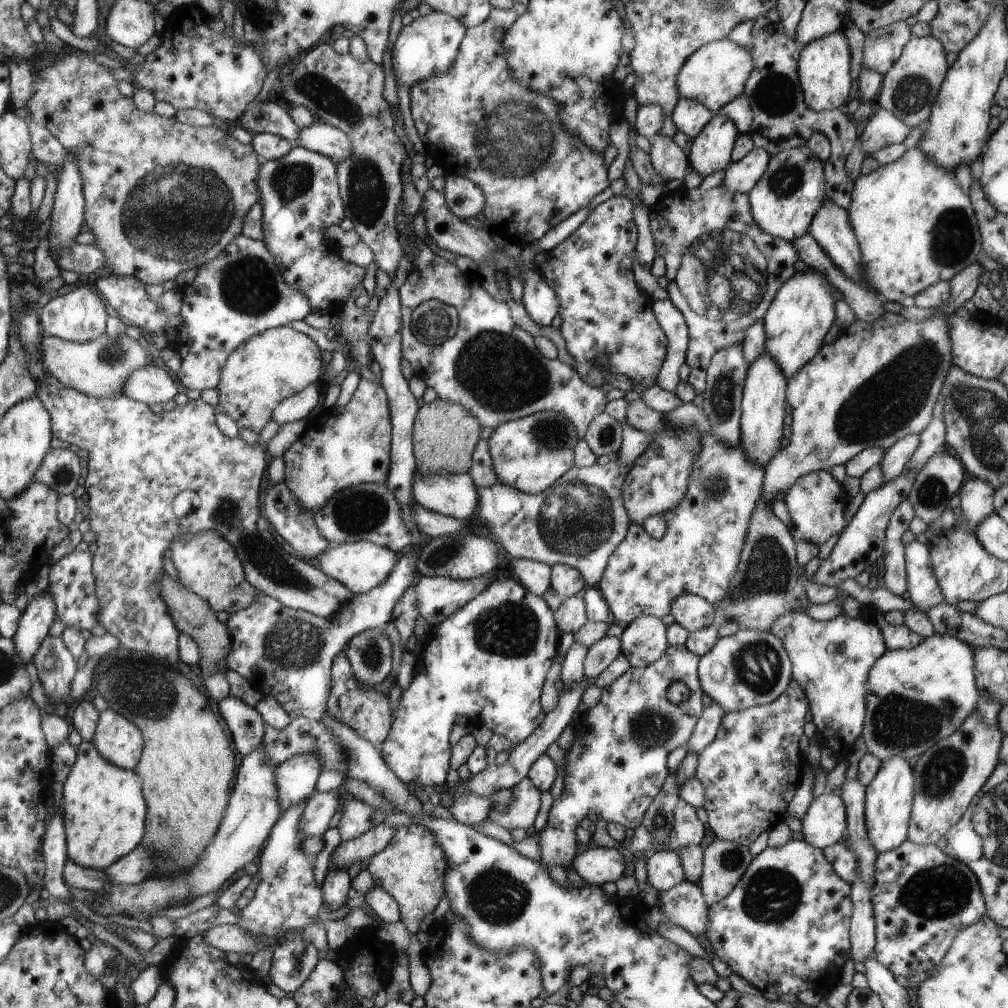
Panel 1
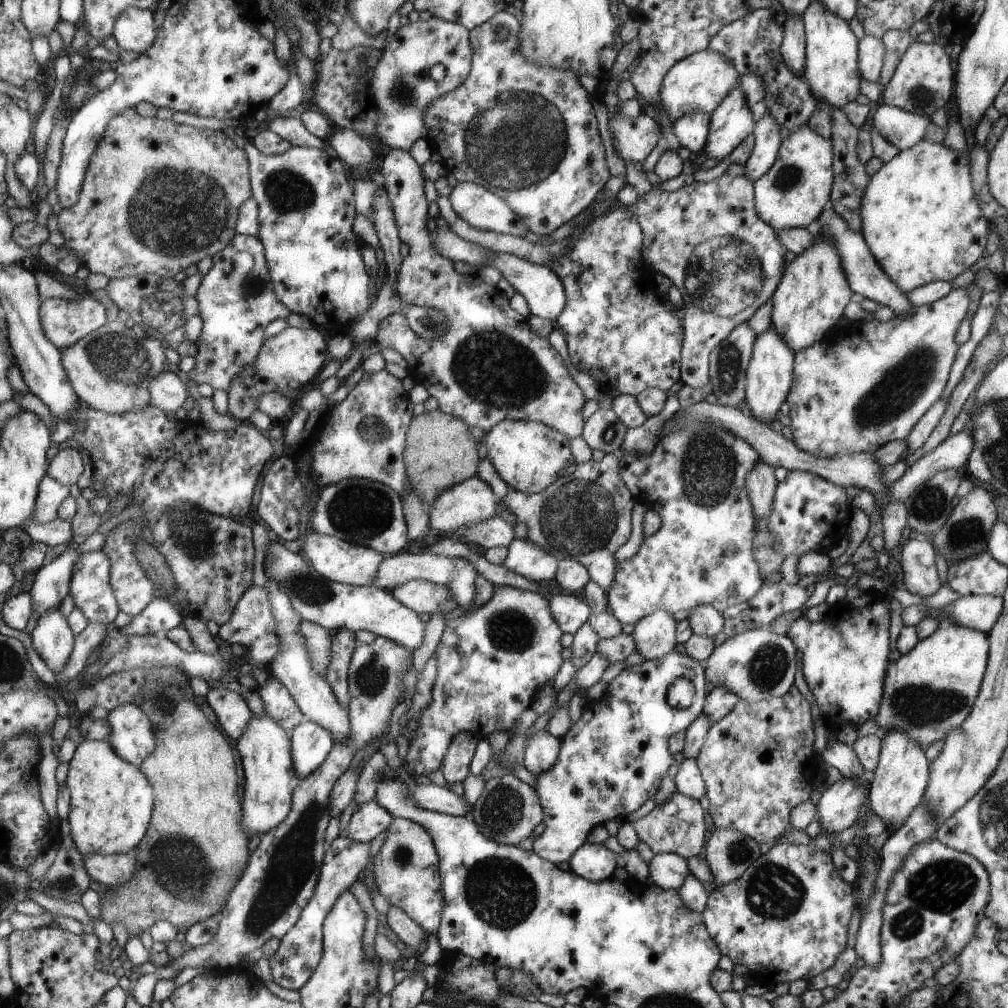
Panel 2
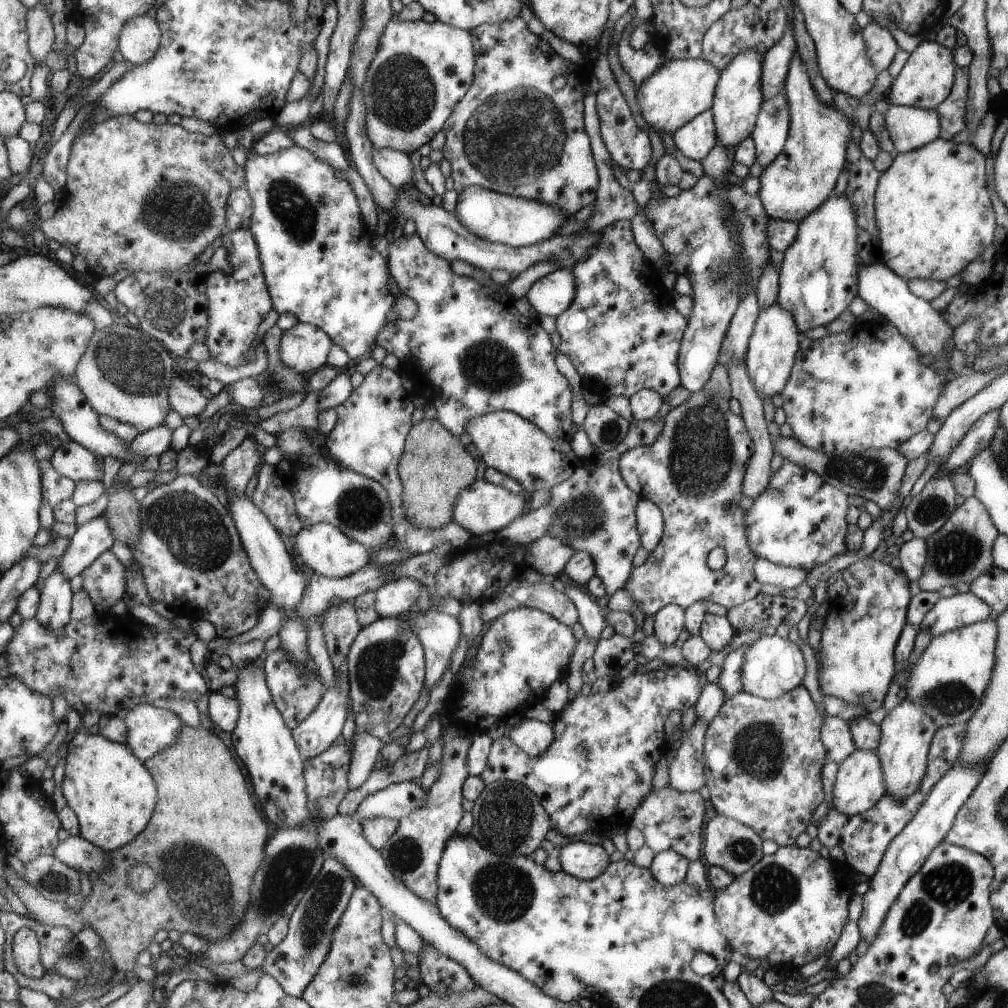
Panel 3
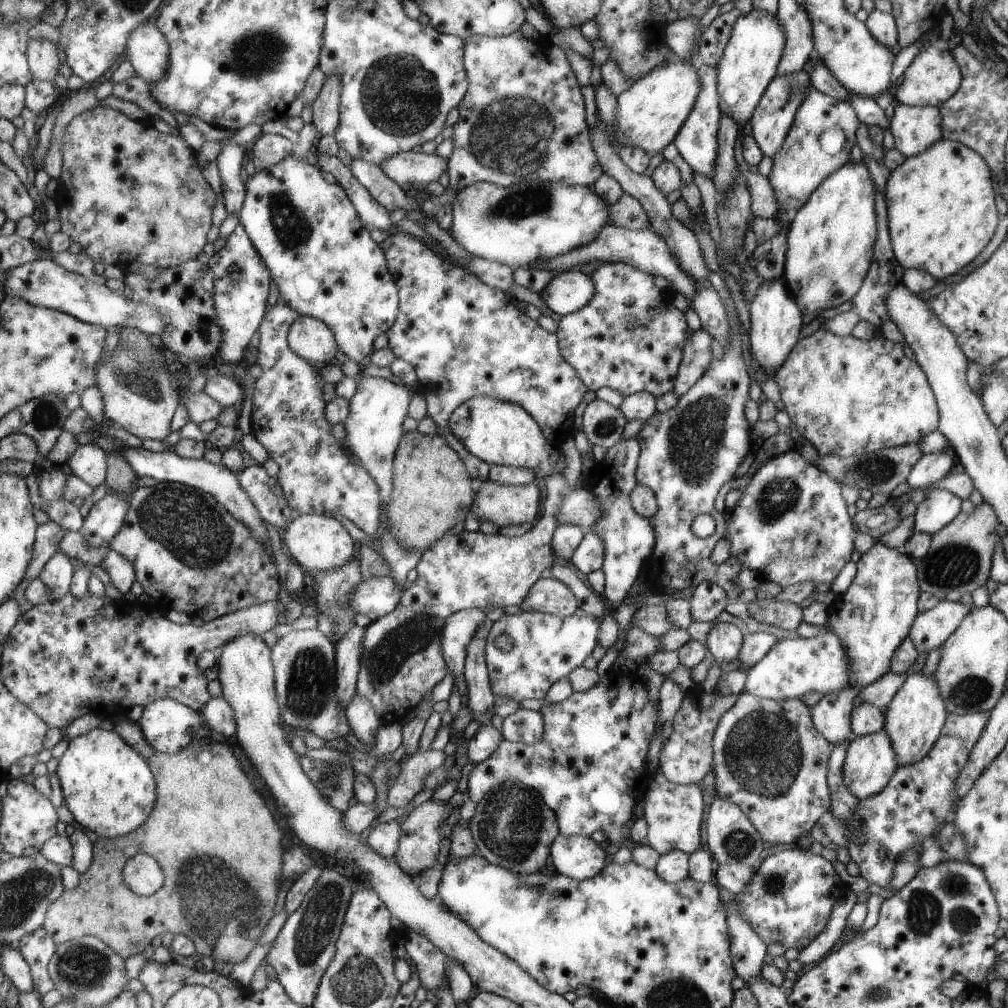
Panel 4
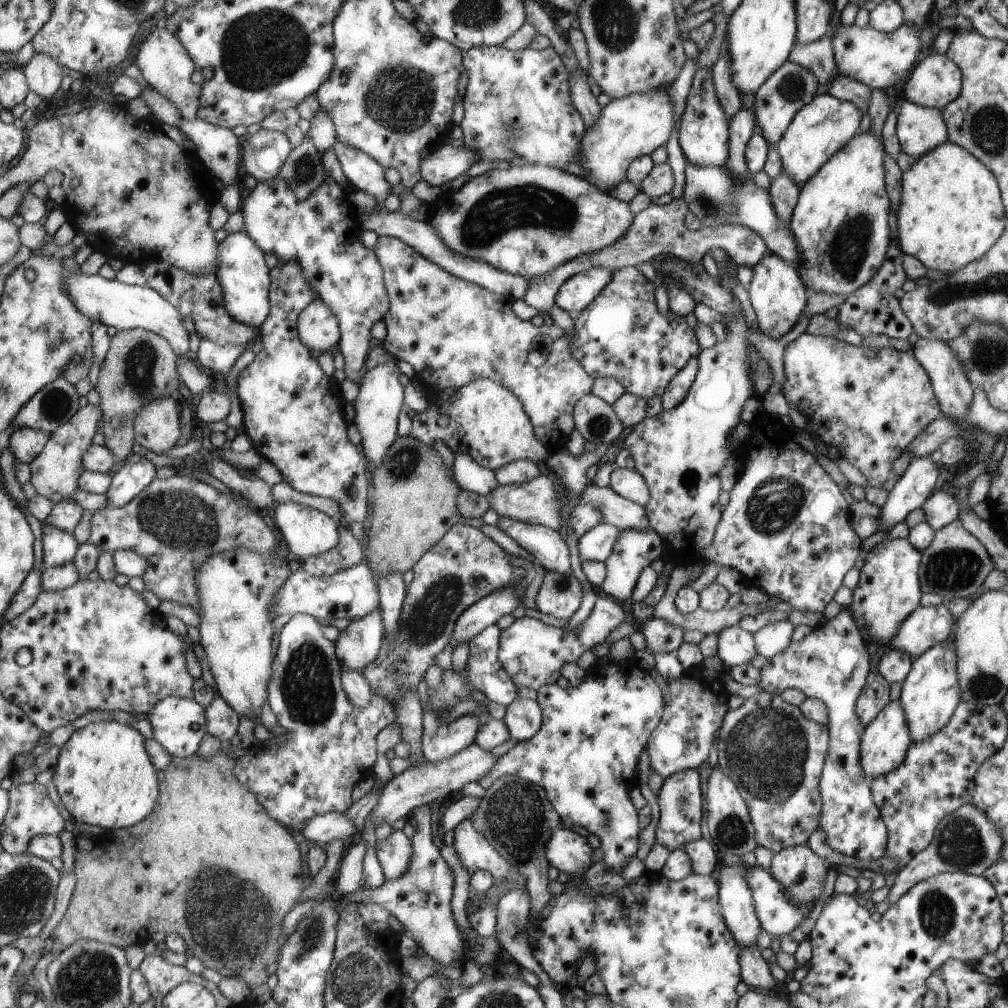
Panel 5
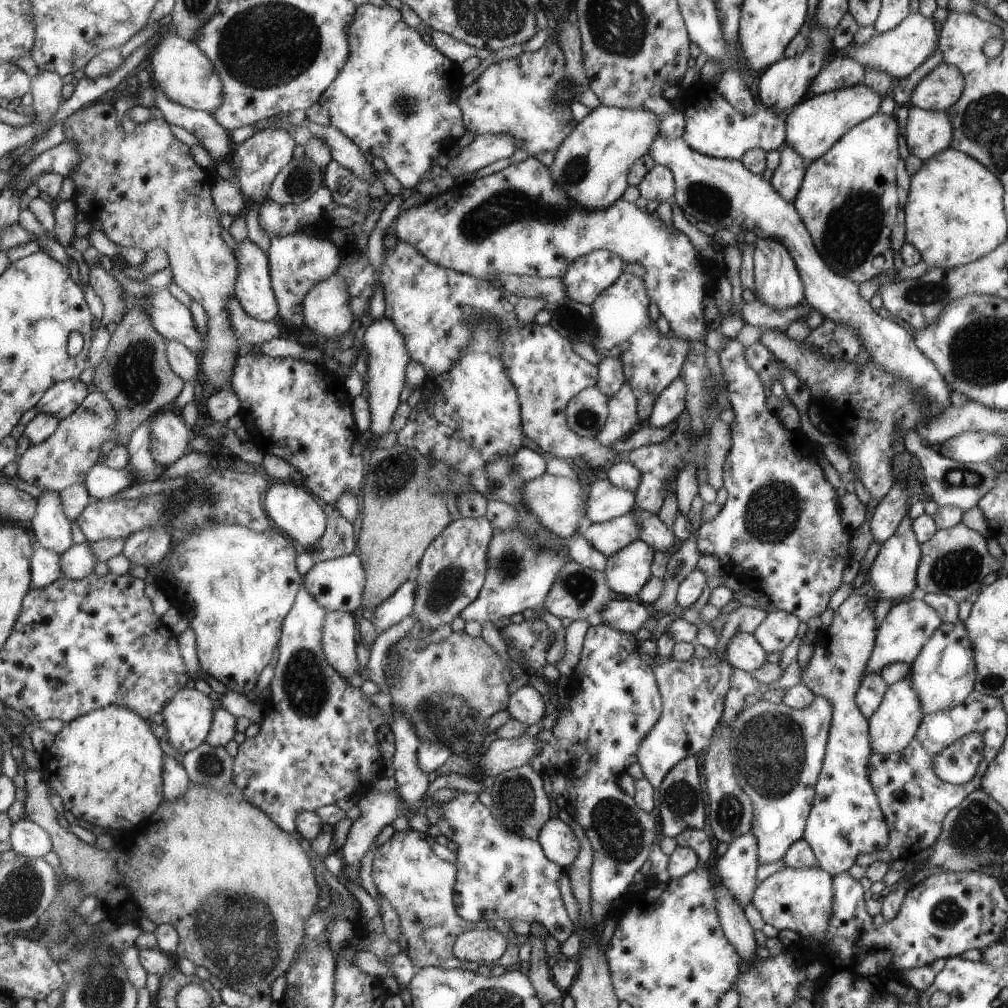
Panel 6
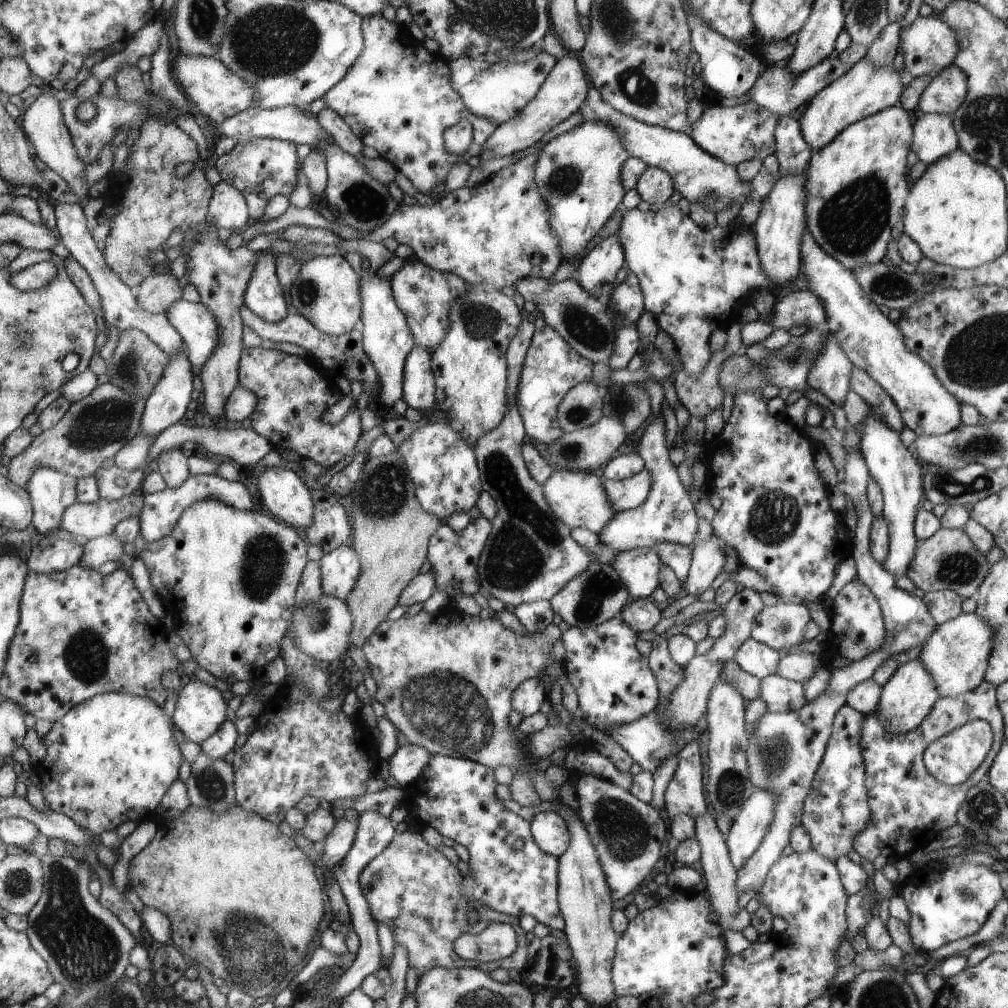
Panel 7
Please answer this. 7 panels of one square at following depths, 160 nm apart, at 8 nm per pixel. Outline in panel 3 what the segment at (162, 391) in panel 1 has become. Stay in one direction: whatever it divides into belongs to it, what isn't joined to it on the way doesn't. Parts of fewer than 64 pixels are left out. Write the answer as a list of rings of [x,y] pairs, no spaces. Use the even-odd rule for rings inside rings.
[[[174,375],[170,388],[170,398],[173,409],[182,418],[187,416],[198,417],[209,400],[203,396],[203,392],[191,384],[186,384],[182,375]]]

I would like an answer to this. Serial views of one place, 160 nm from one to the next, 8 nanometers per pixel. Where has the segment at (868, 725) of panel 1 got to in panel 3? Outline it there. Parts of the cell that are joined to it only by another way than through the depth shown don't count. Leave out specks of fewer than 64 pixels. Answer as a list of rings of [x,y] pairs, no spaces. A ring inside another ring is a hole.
[[[987,616],[985,620],[979,620],[935,636],[929,642],[925,652],[919,656],[918,662],[911,666],[907,682],[903,687],[905,696],[913,704],[917,704],[921,712],[927,712],[931,716],[936,729],[941,729],[941,726],[968,723],[980,707],[981,696],[984,695],[985,688],[988,687],[988,682],[992,678],[993,664],[996,663],[996,642],[997,624],[990,616]]]

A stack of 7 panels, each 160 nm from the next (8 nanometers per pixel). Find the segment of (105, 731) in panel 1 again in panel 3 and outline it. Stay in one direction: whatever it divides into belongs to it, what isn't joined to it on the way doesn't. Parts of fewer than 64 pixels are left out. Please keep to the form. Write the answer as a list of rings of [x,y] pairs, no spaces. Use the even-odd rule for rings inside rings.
[[[139,704],[123,715],[129,726],[129,744],[139,760],[147,762],[171,748],[185,725],[172,711],[151,704]]]

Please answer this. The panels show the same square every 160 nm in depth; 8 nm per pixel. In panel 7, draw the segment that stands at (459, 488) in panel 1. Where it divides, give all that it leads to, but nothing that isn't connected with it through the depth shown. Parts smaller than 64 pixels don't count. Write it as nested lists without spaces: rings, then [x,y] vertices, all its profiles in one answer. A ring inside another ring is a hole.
[[[553,468],[551,474],[540,485],[554,516],[564,521],[570,529],[589,529],[596,534],[615,515],[614,508],[604,491],[603,480],[595,474]]]

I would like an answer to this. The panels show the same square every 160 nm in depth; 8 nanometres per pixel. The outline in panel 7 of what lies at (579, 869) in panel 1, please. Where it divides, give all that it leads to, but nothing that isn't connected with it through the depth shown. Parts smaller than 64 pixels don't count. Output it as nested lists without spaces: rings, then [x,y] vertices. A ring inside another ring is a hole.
[[[538,812],[530,821],[532,837],[541,852],[558,857],[568,850],[570,832],[565,820],[554,812]]]

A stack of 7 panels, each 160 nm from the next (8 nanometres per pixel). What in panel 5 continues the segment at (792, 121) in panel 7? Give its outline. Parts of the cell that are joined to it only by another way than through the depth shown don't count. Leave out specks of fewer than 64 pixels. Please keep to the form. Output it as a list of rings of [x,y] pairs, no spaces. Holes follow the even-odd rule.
[[[783,170],[770,181],[767,192],[771,194],[772,207],[776,211],[776,217],[783,225],[789,224],[799,189],[800,186],[791,181]]]

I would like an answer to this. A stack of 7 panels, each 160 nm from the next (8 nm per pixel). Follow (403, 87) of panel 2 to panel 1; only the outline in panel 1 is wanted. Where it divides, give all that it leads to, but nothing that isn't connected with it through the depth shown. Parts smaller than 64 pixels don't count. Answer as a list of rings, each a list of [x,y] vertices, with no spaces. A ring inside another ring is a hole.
[[[431,11],[424,16],[419,15],[407,26],[402,26],[390,56],[396,84],[410,88],[413,83],[431,75],[444,73],[452,67],[465,29],[462,21],[439,11]]]

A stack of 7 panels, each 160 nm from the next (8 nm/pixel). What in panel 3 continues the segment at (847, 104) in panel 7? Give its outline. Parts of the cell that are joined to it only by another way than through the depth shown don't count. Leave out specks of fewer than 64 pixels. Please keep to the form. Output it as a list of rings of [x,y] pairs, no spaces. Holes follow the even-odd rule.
[[[793,52],[785,76],[783,94],[788,101],[791,123],[784,148],[762,170],[757,197],[768,219],[798,222],[813,212],[833,191],[837,177],[844,170],[845,148],[852,135],[851,121],[835,106],[823,104],[809,80],[808,70],[797,52]]]

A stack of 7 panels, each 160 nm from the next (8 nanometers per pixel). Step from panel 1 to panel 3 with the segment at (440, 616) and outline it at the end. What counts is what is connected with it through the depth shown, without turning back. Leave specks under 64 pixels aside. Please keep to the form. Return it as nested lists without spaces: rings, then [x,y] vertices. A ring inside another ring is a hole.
[[[411,578],[389,580],[372,593],[375,614],[379,617],[393,617],[416,608],[421,584]]]

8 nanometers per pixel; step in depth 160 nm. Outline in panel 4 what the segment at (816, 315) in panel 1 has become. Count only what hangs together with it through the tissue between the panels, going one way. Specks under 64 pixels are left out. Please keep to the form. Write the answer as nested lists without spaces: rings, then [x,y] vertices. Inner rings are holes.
[[[849,160],[843,167],[839,167],[835,172],[825,178],[809,196],[809,200],[800,208],[799,211],[793,216],[793,220],[789,223],[786,232],[786,251],[784,254],[784,269],[782,272],[782,278],[787,284],[788,291],[795,297],[796,304],[802,313],[814,314],[820,310],[825,310],[831,307],[837,307],[843,302],[843,300],[849,300],[849,296],[853,296],[860,288],[859,284],[864,282],[864,276],[868,272],[868,268],[872,264],[872,259],[875,257],[872,254],[872,246],[876,240],[876,213],[875,213],[875,186],[873,181],[867,172],[865,164],[860,161],[857,164],[850,163]]]

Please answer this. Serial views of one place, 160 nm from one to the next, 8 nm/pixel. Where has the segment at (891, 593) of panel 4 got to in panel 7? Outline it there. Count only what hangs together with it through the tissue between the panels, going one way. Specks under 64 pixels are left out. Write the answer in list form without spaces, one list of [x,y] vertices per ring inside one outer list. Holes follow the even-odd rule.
[[[869,414],[859,424],[861,424],[862,436],[859,439],[858,448],[868,468],[868,474],[876,480],[881,488],[883,500],[881,515],[888,524],[888,554],[880,565],[897,579],[906,574],[909,564],[916,554],[918,540],[915,540],[915,536],[913,536],[913,516],[915,516],[915,510],[918,510],[915,506],[923,494],[921,470],[919,470],[917,462],[913,460],[911,450],[905,448],[899,441],[898,433],[887,427],[883,421]]]

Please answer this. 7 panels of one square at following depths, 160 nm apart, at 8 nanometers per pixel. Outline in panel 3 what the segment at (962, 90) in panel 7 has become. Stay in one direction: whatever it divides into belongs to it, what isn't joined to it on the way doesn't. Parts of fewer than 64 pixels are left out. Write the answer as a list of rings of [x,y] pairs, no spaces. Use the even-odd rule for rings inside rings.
[[[933,40],[921,41],[909,54],[901,72],[889,87],[890,105],[904,105],[919,109],[934,109],[951,94],[953,87],[953,58],[951,50]]]

